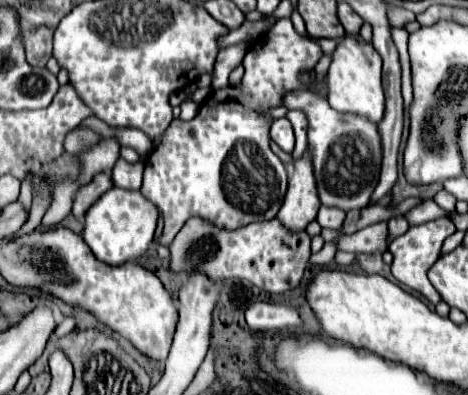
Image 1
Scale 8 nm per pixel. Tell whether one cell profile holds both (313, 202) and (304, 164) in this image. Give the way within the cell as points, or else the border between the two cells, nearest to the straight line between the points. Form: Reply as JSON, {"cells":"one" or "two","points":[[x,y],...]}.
{"cells":"one","points":[[308,199]]}

